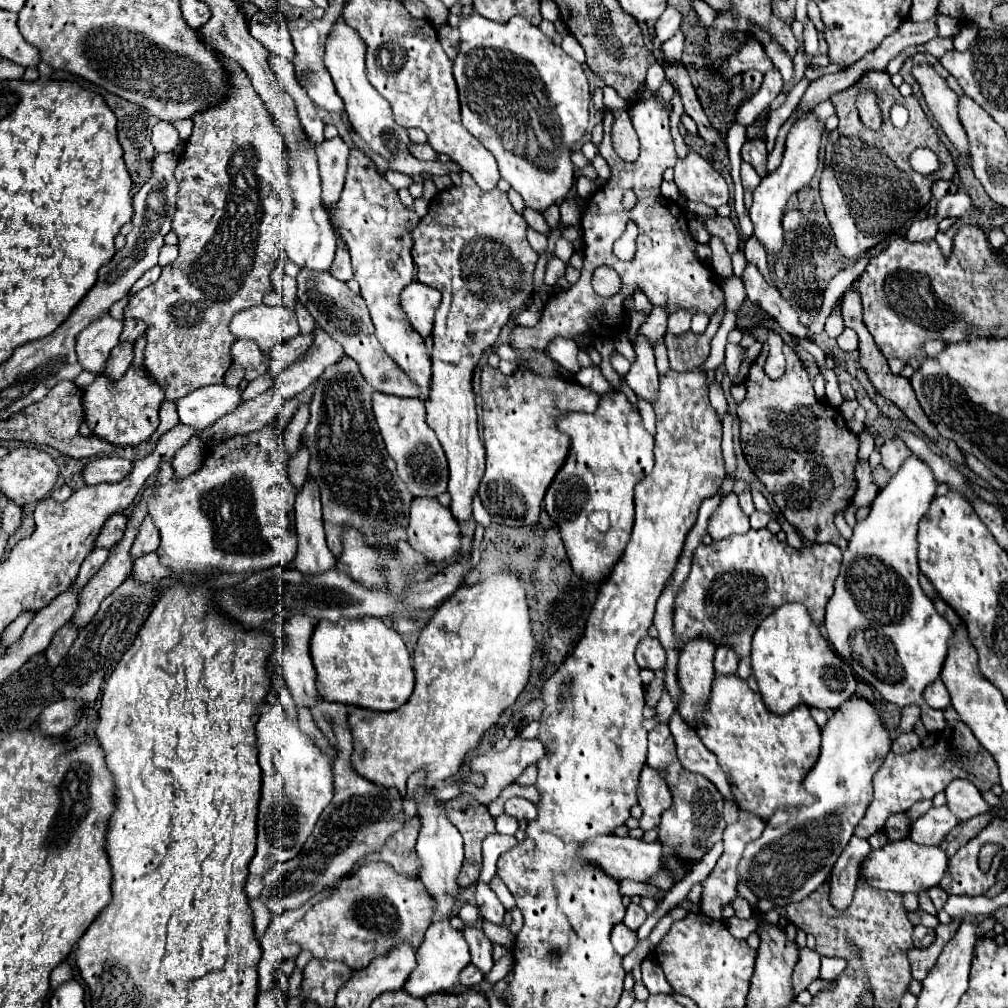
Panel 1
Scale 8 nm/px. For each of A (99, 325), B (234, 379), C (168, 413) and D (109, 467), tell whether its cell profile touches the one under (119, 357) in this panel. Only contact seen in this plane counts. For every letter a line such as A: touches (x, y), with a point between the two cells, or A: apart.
A: touches (108, 357)
B: apart
C: apart
D: apart

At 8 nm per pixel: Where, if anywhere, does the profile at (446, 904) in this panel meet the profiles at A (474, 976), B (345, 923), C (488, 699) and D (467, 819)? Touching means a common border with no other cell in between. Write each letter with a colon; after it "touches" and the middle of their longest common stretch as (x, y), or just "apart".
A: apart
B: touches (431, 896)
C: touches (424, 782)
D: touches (462, 841)

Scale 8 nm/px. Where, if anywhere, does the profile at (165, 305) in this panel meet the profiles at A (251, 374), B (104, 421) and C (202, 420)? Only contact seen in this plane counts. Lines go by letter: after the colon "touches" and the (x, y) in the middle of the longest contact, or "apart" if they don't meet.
A: touches (231, 352)
B: touches (156, 382)
C: touches (198, 388)

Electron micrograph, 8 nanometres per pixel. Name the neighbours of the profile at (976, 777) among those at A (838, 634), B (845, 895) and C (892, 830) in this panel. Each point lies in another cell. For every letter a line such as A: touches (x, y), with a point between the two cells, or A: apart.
A: touches (943, 728)
B: touches (859, 836)
C: touches (889, 816)

